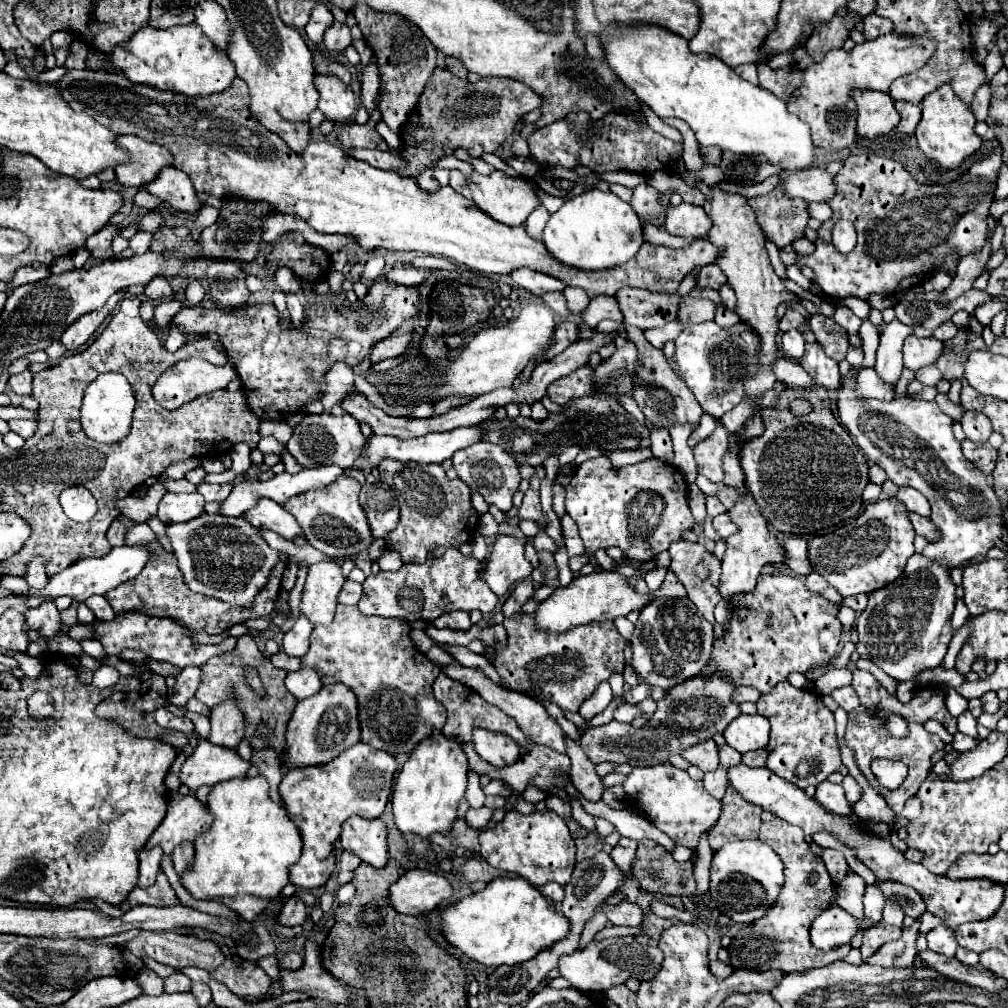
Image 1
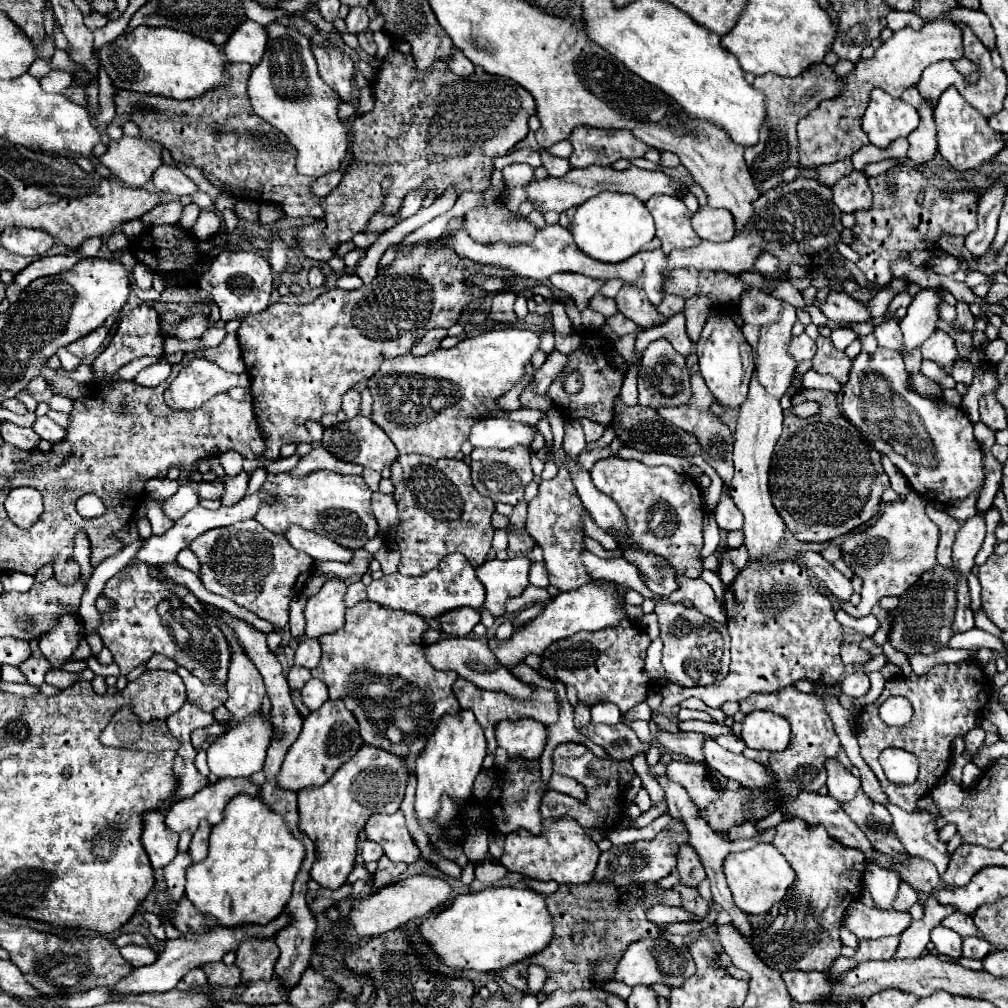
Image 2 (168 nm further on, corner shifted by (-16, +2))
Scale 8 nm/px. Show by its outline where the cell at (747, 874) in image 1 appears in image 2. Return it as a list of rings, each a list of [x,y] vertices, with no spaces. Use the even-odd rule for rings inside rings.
[[[758,844],[746,852],[728,854],[728,860],[724,860],[724,876],[728,880],[736,906],[746,914],[768,912],[768,908],[772,908],[776,900],[784,898],[794,880],[790,864],[772,844]]]

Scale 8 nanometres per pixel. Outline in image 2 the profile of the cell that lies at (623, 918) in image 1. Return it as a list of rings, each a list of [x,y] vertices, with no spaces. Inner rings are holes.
[[[656,906],[648,910],[648,918],[654,920],[654,924],[668,924],[668,922],[694,922],[698,916],[692,912],[686,912],[684,908],[672,908],[672,906]]]

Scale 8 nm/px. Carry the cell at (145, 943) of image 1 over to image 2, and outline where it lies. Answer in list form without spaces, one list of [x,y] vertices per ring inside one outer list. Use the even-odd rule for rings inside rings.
[[[216,962],[216,964],[206,964],[202,968],[208,976],[208,984],[212,984],[216,988],[240,984],[240,968],[236,968],[236,966],[226,966],[224,962]]]

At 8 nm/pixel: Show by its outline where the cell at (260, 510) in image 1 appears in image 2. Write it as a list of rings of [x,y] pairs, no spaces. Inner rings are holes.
[[[292,528],[288,532],[286,540],[300,552],[306,552],[314,560],[338,560],[338,562],[350,562],[352,552],[348,548],[342,548],[340,544],[328,540],[326,536],[320,536],[316,532],[308,532],[304,528]]]

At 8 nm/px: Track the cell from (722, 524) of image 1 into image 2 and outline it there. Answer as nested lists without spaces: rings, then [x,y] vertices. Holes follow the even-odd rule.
[[[722,492],[720,502],[718,502],[716,510],[714,510],[714,516],[716,516],[716,522],[718,522],[720,530],[730,532],[730,530],[740,530],[742,528],[740,510],[736,508],[736,504],[732,502],[732,498],[726,492]]]

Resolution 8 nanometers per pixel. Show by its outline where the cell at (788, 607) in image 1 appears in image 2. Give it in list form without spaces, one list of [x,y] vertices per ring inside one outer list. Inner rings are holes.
[[[750,560],[734,578],[724,592],[724,610],[728,616],[728,634],[732,638],[732,662],[730,674],[726,680],[714,686],[694,686],[682,688],[668,682],[662,692],[662,710],[670,710],[682,700],[696,696],[710,708],[720,708],[726,700],[744,700],[754,692],[776,692],[784,686],[792,686],[798,680],[810,680],[816,686],[836,684],[844,674],[844,664],[840,660],[840,644],[844,642],[842,626],[834,618],[834,606],[828,596],[822,596],[812,584],[808,570],[794,560],[768,562],[768,560]]]

